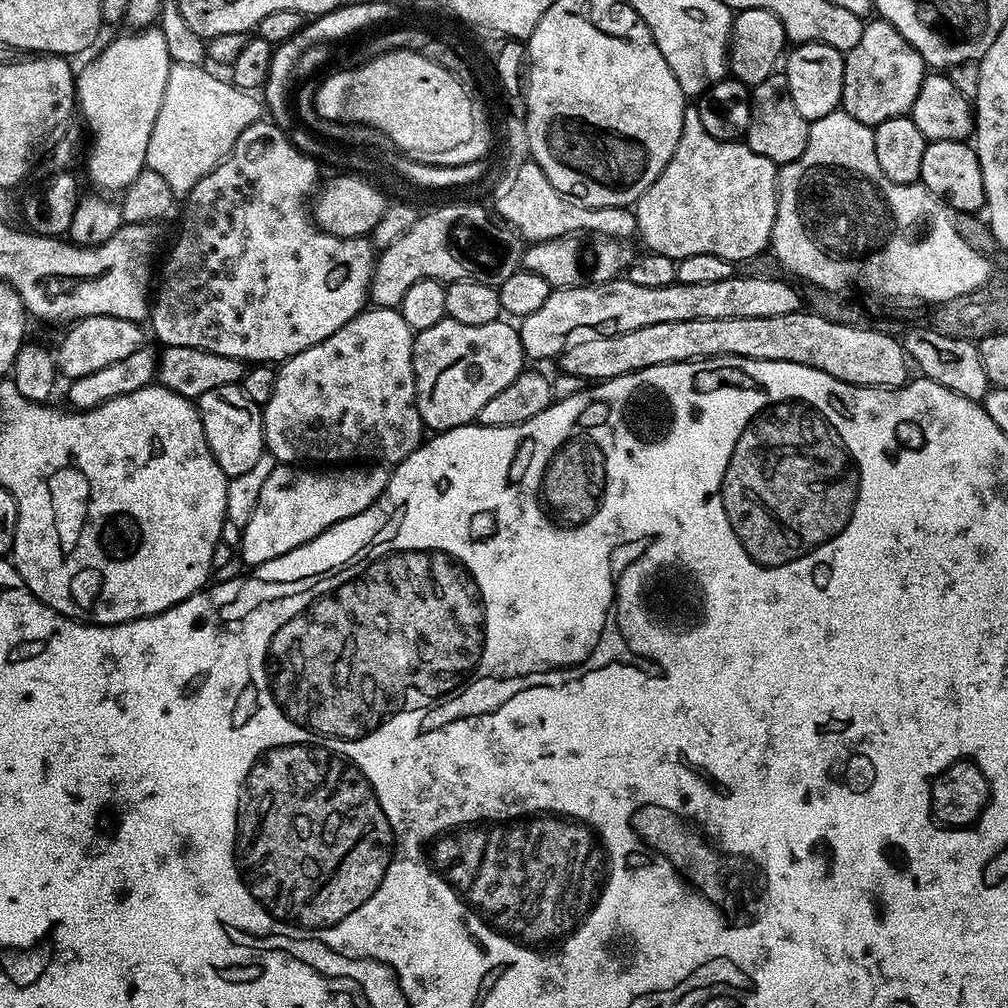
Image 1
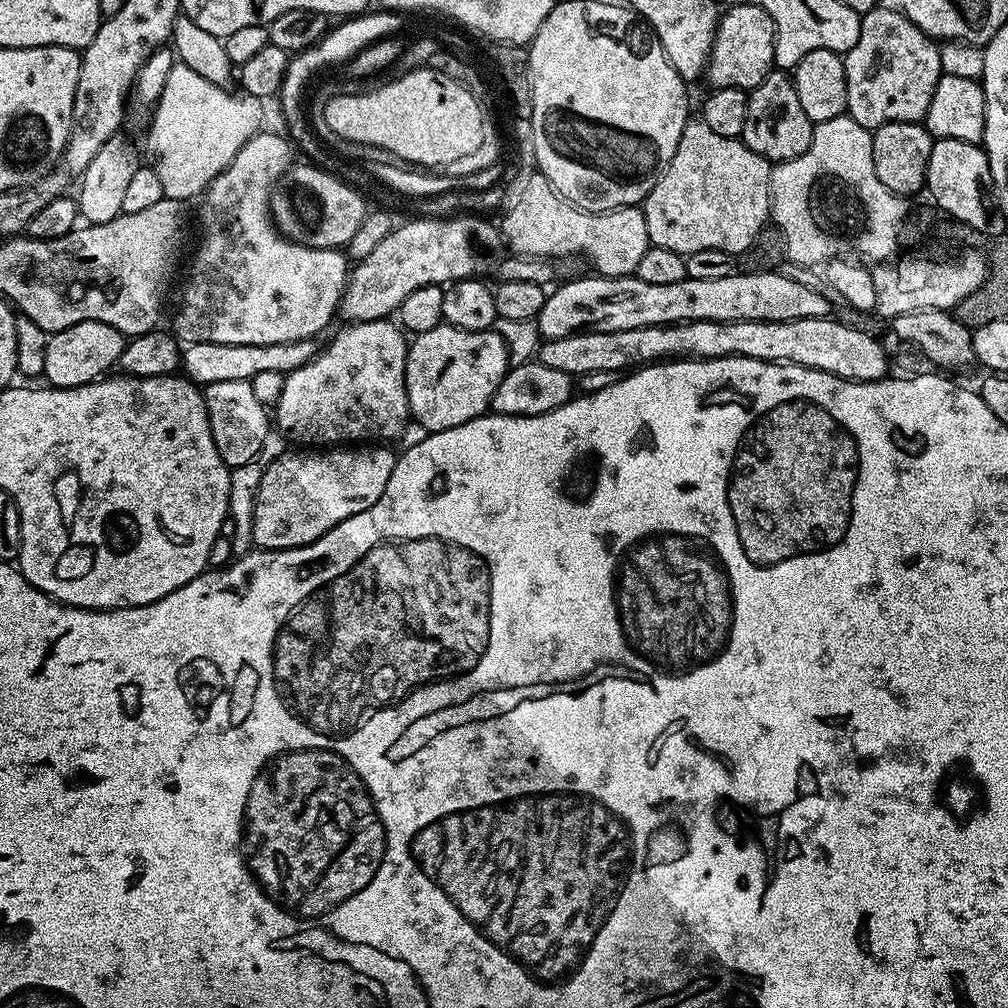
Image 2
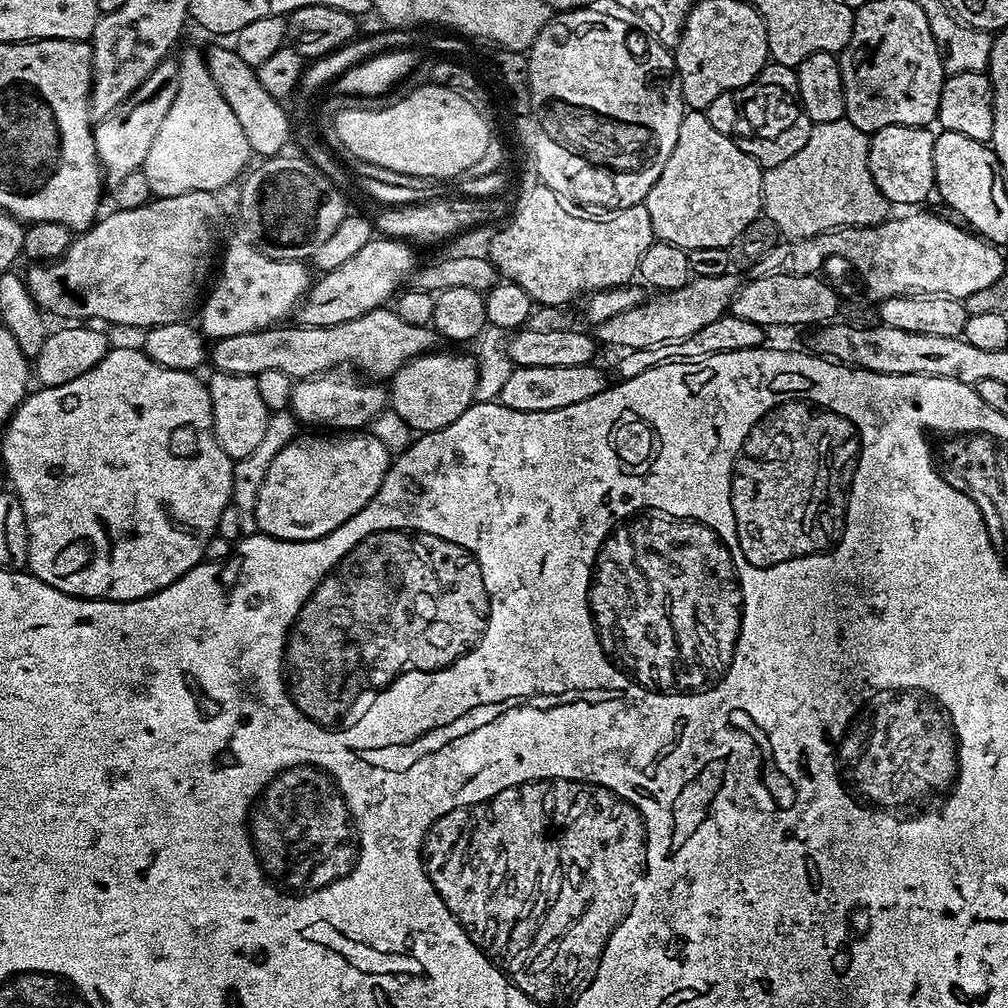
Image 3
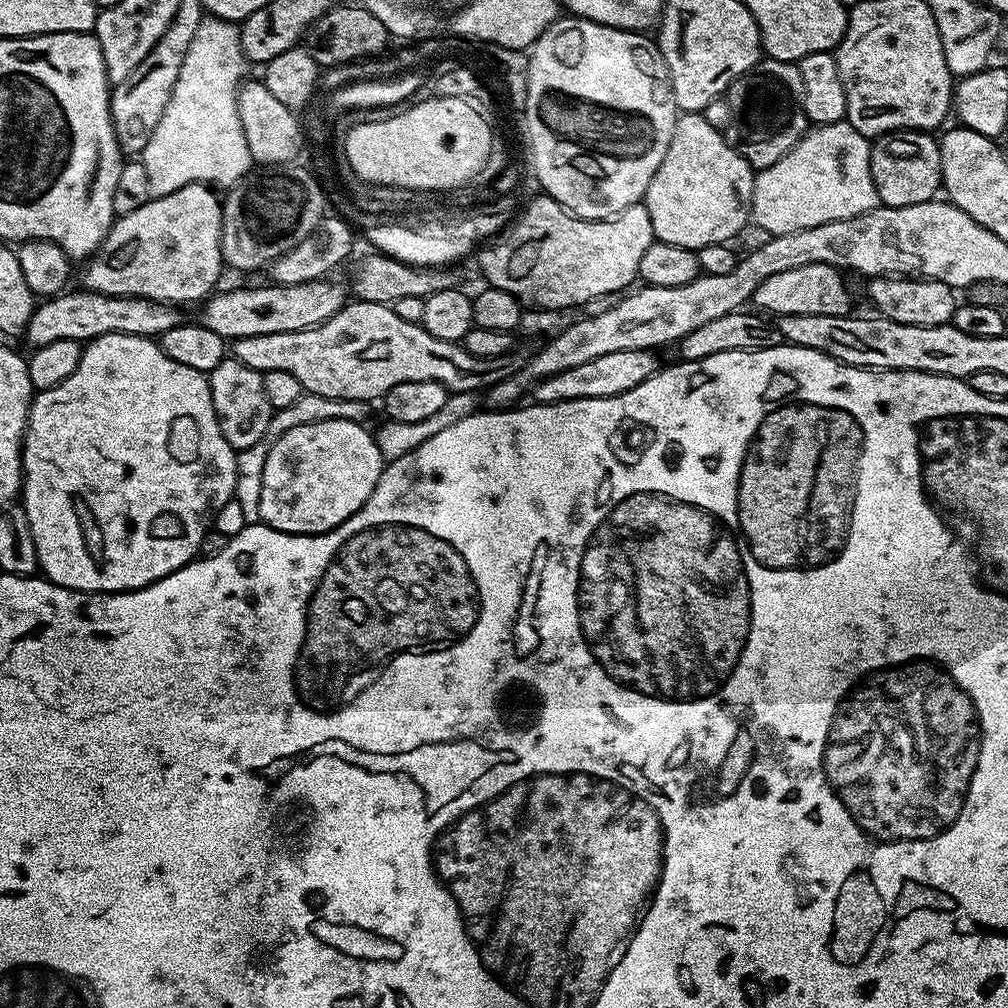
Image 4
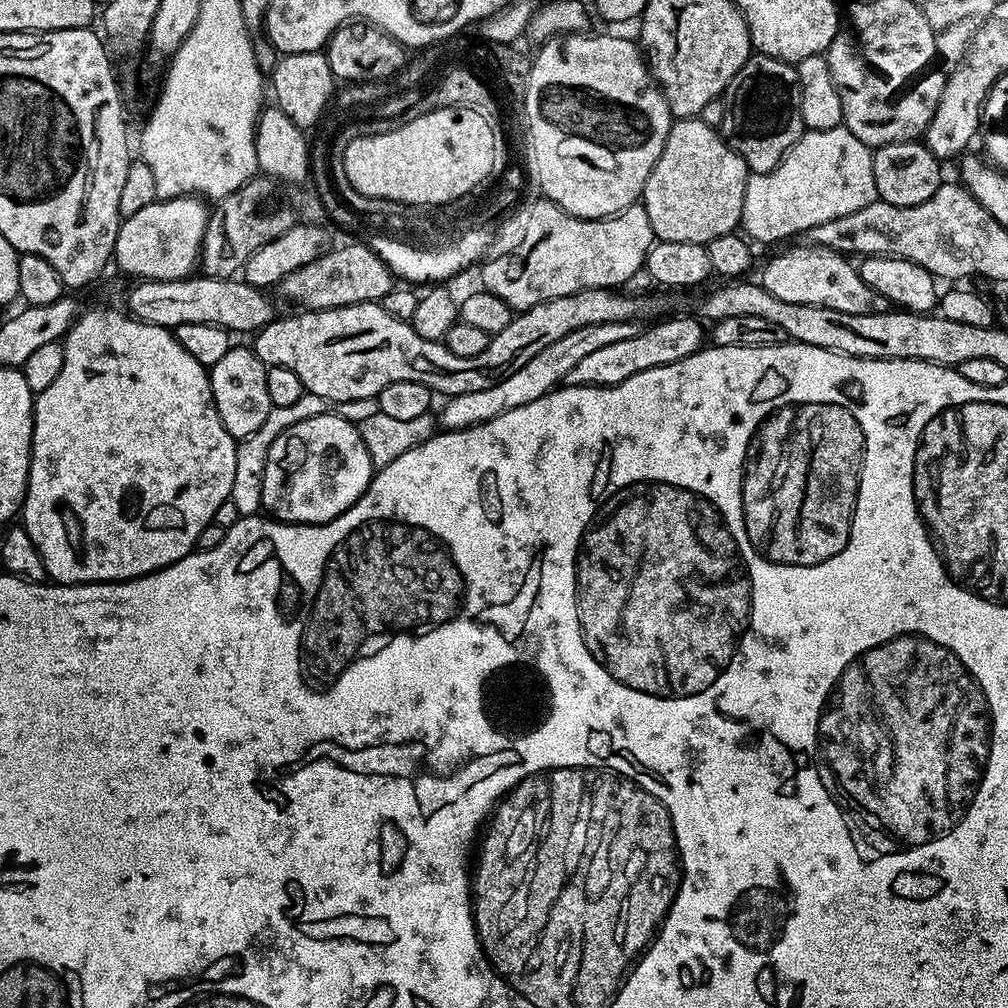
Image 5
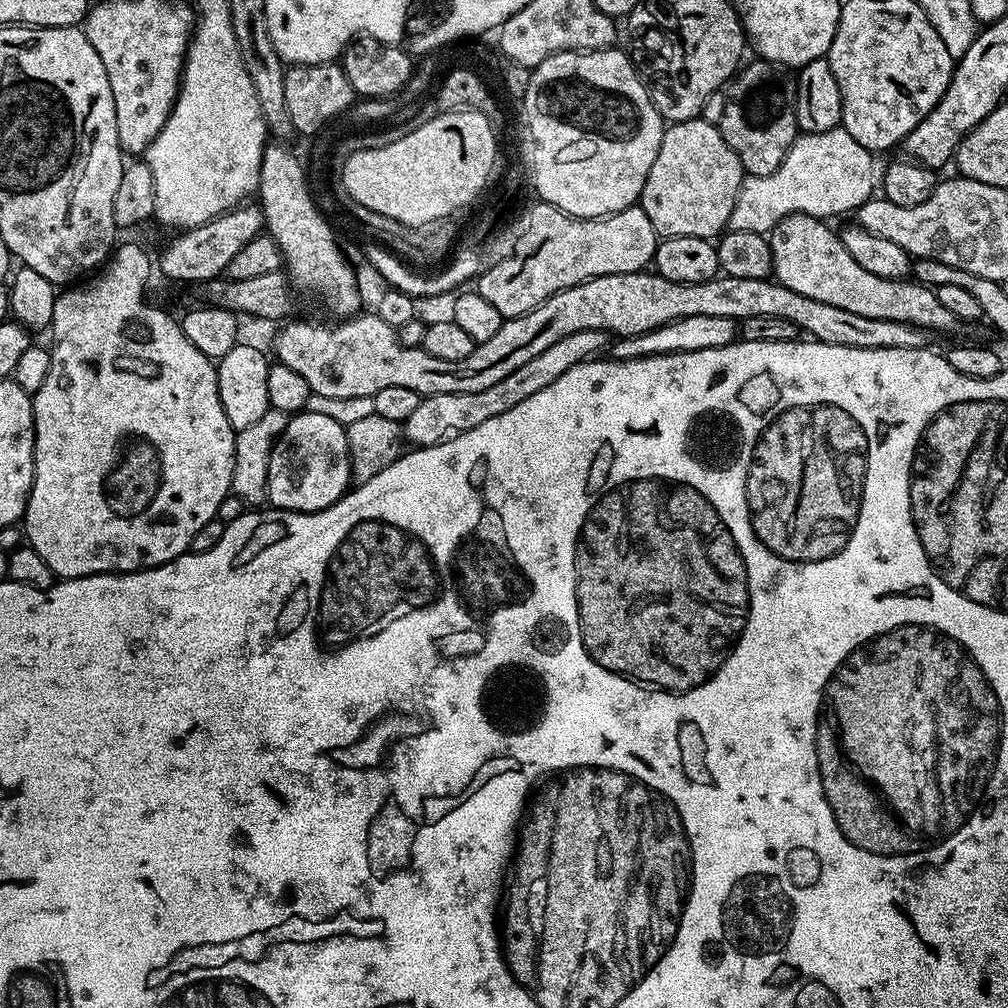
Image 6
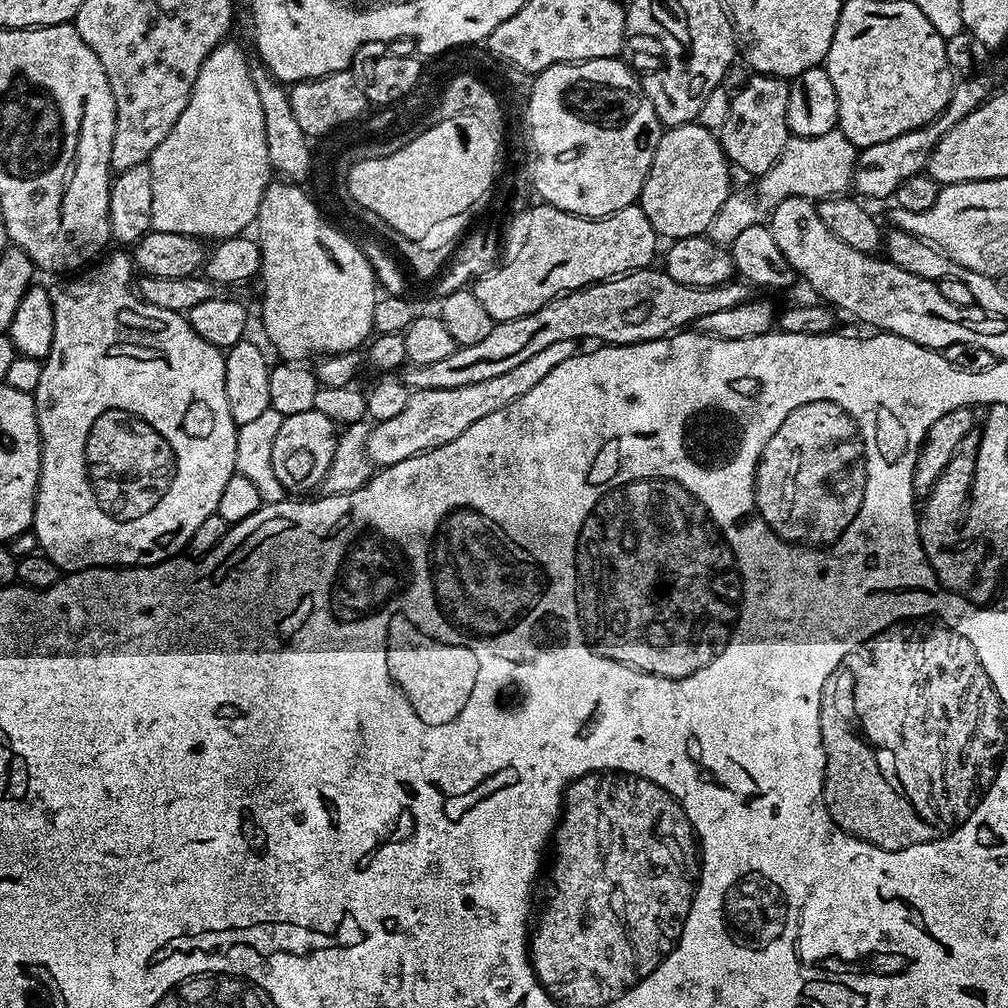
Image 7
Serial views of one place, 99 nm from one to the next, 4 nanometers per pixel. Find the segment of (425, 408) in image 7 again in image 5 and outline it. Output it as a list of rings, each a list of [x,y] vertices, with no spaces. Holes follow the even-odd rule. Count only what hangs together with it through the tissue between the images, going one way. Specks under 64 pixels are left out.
[[[602,322],[598,326],[582,326],[566,334],[566,338],[558,338],[558,342],[546,346],[546,350],[534,354],[534,358],[530,358],[530,362],[526,362],[522,370],[514,370],[514,374],[502,378],[502,382],[494,382],[494,386],[486,386],[486,390],[470,390],[470,394],[445,399],[444,409],[438,412],[439,427],[450,432],[457,432],[463,428],[473,428],[476,424],[498,418],[498,414],[506,410],[526,406],[526,402],[534,402],[546,393],[561,387],[566,374],[570,374],[570,370],[574,370],[574,366],[582,358],[586,358],[586,354],[598,350],[601,346],[610,346],[610,342],[622,342],[622,338],[634,338],[637,330],[637,325],[632,322]]]

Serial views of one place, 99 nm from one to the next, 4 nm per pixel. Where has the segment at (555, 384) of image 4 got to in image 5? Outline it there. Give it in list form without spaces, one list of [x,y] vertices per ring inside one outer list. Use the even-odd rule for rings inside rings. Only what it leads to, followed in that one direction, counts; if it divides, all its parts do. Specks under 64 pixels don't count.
[[[676,316],[665,324],[654,325],[653,328],[641,327],[634,334],[634,338],[622,338],[622,342],[610,342],[610,346],[601,346],[578,361],[574,370],[566,374],[564,384],[614,388],[626,382],[626,378],[634,378],[634,374],[642,374],[642,370],[670,366],[670,362],[678,362],[705,347],[706,328],[703,328],[705,325],[699,319],[697,320],[692,316]]]

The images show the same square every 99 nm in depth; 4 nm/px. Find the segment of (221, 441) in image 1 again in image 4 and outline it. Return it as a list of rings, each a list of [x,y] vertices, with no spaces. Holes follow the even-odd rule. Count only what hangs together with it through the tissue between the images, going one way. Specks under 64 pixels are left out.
[[[225,358],[214,366],[214,370],[207,373],[210,394],[214,398],[214,410],[218,418],[218,426],[230,442],[230,446],[237,450],[254,446],[266,434],[266,426],[270,426],[273,408],[270,398],[266,398],[263,388],[264,373],[238,362],[235,358]]]

